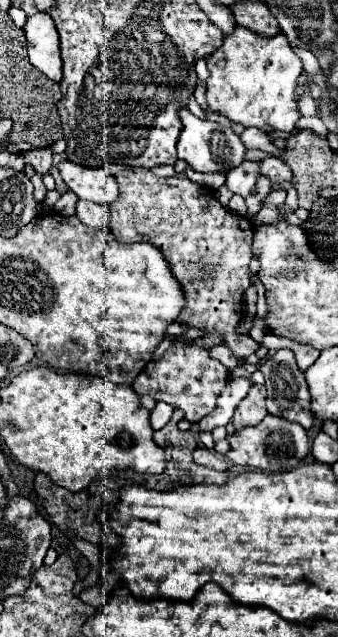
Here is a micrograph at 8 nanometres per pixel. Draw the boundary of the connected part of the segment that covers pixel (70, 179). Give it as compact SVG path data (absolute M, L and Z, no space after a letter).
M62 161L58 165L58 171L70 191L78 195L78 199L94 201L108 207L118 199L116 179L106 169L90 169L74 165L70 161Z

